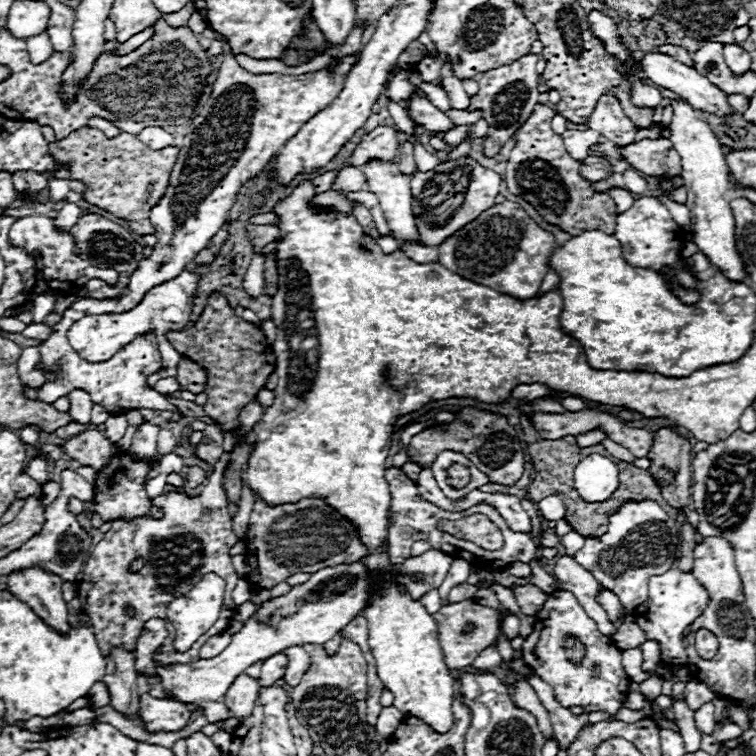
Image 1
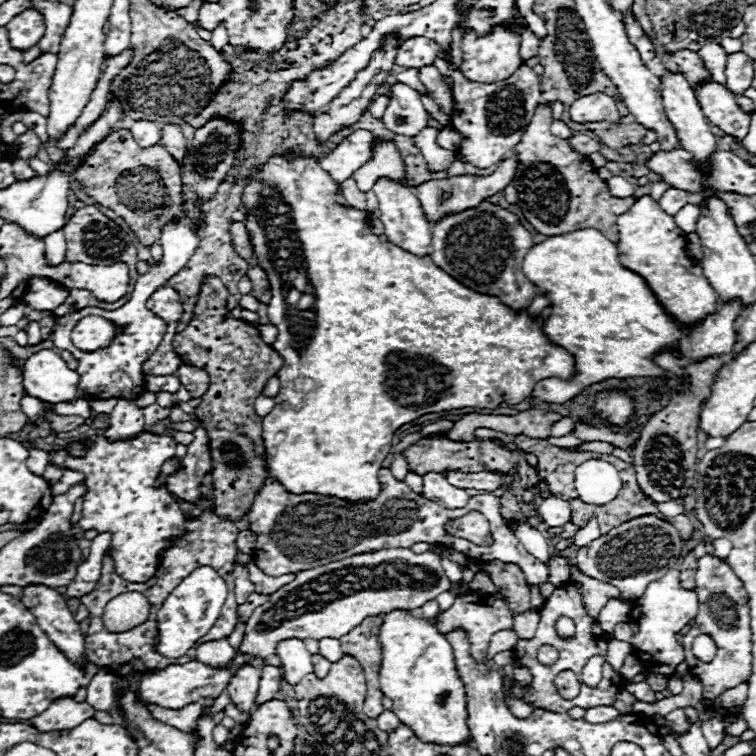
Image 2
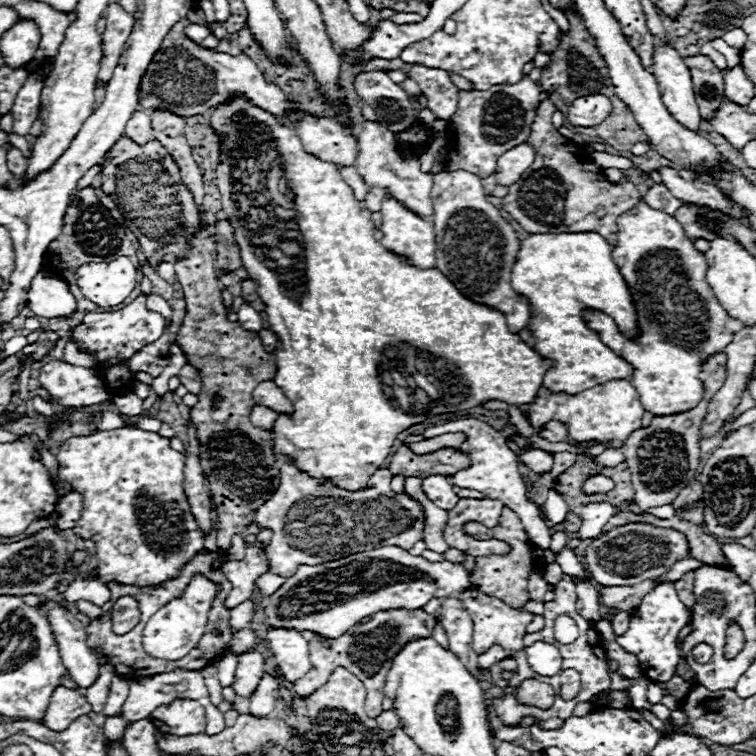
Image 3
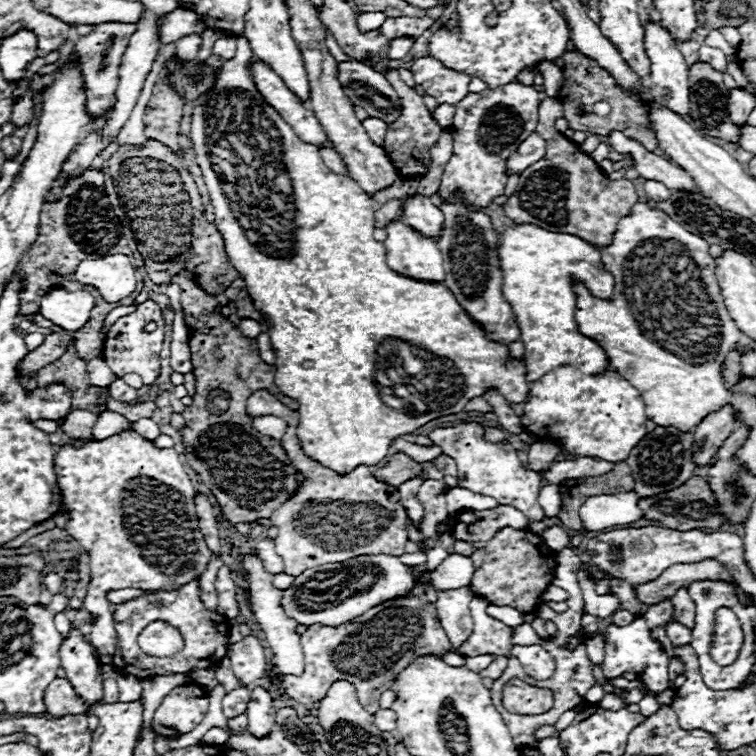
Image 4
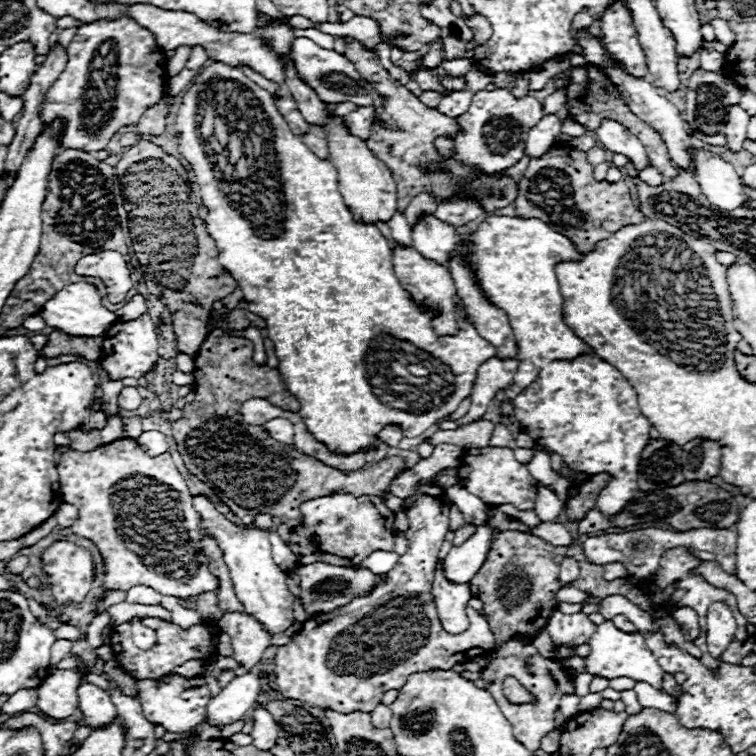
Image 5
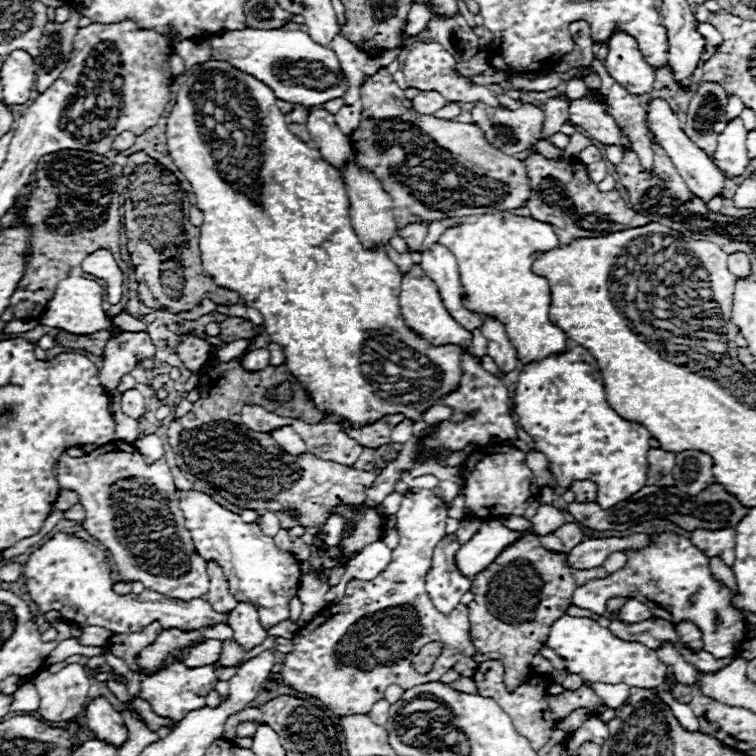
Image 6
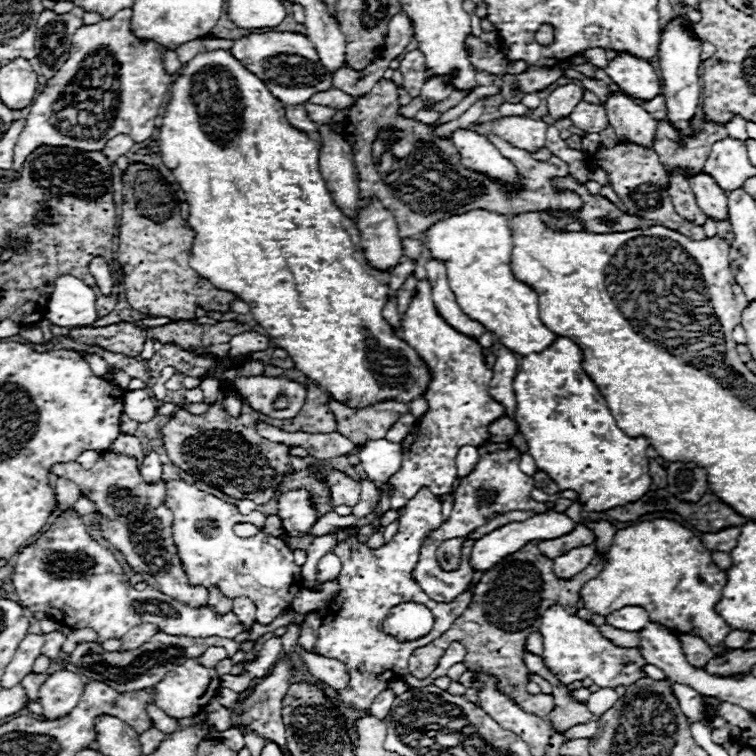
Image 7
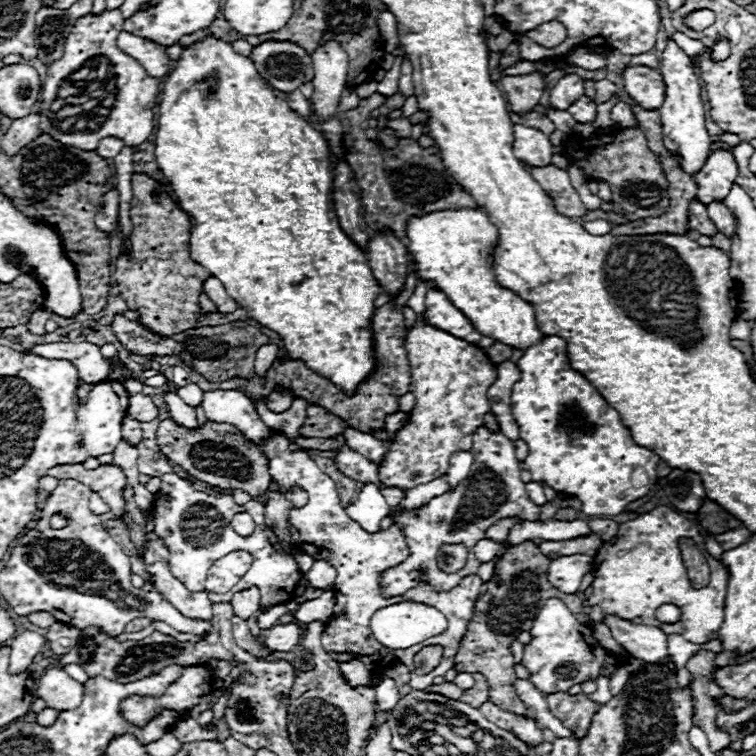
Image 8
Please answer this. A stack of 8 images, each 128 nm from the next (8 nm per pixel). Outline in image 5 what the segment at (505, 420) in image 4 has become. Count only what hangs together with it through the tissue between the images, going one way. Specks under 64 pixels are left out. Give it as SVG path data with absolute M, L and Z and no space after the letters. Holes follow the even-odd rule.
M490 358L486 364L482 364L478 368L478 380L474 386L474 392L470 394L470 410L466 416L462 416L460 420L444 420L440 424L440 428L452 430L452 428L462 428L474 420L480 420L490 404L490 400L494 398L494 394L500 388L506 388L512 384L512 378L516 374L516 360L498 360L498 358Z

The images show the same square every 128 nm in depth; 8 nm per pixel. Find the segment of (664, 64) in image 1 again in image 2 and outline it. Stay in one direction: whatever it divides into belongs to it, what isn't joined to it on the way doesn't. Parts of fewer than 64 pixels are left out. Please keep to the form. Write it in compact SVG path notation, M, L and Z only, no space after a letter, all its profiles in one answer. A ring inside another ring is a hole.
M706 82L696 90L696 96L710 124L718 126L736 140L742 140L748 134L750 114L736 104L736 98L722 84Z

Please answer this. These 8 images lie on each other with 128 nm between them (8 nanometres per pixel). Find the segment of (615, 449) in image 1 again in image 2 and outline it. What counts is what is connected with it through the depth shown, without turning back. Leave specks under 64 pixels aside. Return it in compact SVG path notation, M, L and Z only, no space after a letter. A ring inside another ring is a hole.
M593 441L593 442L584 442L580 446L567 450L570 451L592 451L592 452L600 452L603 454L611 454L612 450L614 449L614 446L608 442L602 442L602 441Z

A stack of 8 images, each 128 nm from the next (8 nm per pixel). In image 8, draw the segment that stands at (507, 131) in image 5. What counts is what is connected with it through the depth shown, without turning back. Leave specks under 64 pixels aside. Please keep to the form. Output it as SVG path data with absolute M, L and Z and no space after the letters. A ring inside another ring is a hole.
M514 124L514 154L526 164L552 164L550 138L540 130L528 128L524 124Z

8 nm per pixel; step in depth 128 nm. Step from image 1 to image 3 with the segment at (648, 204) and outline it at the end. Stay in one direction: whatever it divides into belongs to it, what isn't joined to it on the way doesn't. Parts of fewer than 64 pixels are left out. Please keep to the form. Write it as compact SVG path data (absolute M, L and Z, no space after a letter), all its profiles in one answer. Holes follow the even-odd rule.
M640 202L632 210L618 216L618 246L614 246L612 256L630 288L638 314L640 336L636 340L626 338L610 316L590 308L582 310L586 326L598 332L608 348L632 364L634 372L630 382L638 390L646 412L652 412L654 416L670 416L694 408L704 398L704 382L700 380L702 362L712 354L722 352L732 340L732 334L726 330L728 314L716 300L716 294L706 280L708 260L704 252L696 250L694 240L686 236L682 224L676 222L672 214L654 210ZM680 288L694 292L708 316L704 328L692 342L692 348L674 344L666 338L666 330L684 330L686 334L692 334L692 306L690 300L682 304L682 296L678 296Z

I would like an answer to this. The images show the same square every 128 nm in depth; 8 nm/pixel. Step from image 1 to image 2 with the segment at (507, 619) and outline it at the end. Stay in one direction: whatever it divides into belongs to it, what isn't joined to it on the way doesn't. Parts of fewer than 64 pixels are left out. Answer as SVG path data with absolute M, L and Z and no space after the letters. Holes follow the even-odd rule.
M502 630L502 632L494 634L492 640L490 640L490 648L488 648L488 656L486 656L486 660L492 660L498 652L512 650L516 642L518 642L518 636L516 636L514 630Z

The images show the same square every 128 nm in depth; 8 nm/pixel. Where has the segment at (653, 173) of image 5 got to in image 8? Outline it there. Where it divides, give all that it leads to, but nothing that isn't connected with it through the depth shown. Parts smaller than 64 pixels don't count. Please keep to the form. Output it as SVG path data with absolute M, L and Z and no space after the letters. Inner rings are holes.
M618 102L612 108L612 120L614 120L614 126L618 126L618 128L636 128L634 114L630 110L630 104L626 104L626 102Z

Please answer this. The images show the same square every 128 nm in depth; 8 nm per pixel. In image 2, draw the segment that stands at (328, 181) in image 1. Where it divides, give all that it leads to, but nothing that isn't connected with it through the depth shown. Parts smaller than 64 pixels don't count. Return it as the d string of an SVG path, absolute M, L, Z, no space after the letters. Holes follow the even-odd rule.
M356 130L350 136L346 136L332 152L322 156L318 162L326 172L330 172L334 182L342 184L362 164L366 164L366 160L372 158L370 146L372 146L374 138L376 136L368 130Z

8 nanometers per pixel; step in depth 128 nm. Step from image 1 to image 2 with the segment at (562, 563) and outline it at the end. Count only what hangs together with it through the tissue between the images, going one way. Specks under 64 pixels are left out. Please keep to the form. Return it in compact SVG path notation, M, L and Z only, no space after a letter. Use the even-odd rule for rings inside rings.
M570 568L570 576L582 584L582 600L584 600L584 608L586 612L596 620L598 618L598 612L606 606L606 602L610 598L618 598L618 600L626 600L622 598L620 590L612 584L604 584L600 580L594 580L594 578L588 578L584 576L578 568Z

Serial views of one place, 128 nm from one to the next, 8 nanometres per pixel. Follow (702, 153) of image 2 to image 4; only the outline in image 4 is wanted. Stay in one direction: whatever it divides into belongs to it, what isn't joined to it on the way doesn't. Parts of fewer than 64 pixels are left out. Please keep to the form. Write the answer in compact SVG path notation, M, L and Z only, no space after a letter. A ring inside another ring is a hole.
M644 22L644 48L650 58L650 88L660 104L666 104L672 112L678 112L686 116L690 112L690 88L688 88L688 66L684 62L684 56L676 48L676 40L670 36L666 28L662 28L658 22Z

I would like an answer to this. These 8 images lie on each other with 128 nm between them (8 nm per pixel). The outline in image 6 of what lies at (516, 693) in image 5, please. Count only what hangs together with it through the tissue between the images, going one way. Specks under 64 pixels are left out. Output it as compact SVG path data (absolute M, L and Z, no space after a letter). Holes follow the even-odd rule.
M522 536L516 544L508 546L502 556L498 556L490 568L482 570L472 580L472 594L476 596L472 604L468 604L468 616L470 616L470 640L476 648L476 654L472 656L476 664L482 660L502 660L504 664L504 684L508 692L514 692L522 680L526 680L530 672L530 662L534 654L544 646L548 628L558 616L564 616L568 606L572 604L572 594L578 586L586 584L592 578L606 576L606 570L602 566L590 568L590 570L574 570L564 564L568 554L562 552L548 552L542 548L538 536Z

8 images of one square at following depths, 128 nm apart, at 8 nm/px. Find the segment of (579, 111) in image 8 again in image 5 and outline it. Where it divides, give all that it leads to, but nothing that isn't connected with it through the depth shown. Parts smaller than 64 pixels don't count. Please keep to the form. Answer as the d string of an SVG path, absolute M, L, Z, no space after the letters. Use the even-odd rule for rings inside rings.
M602 120L602 124L596 130L596 136L602 148L628 156L638 170L642 170L648 164L648 156L640 140L616 120Z

